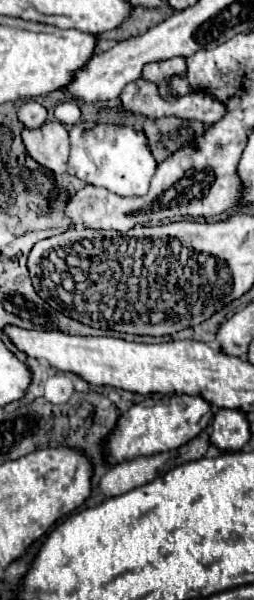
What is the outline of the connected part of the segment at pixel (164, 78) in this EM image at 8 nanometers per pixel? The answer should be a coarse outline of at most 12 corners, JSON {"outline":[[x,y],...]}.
{"outline":[[185,57],[143,65],[141,79],[157,87],[163,101],[175,101],[169,79],[187,73]]}

